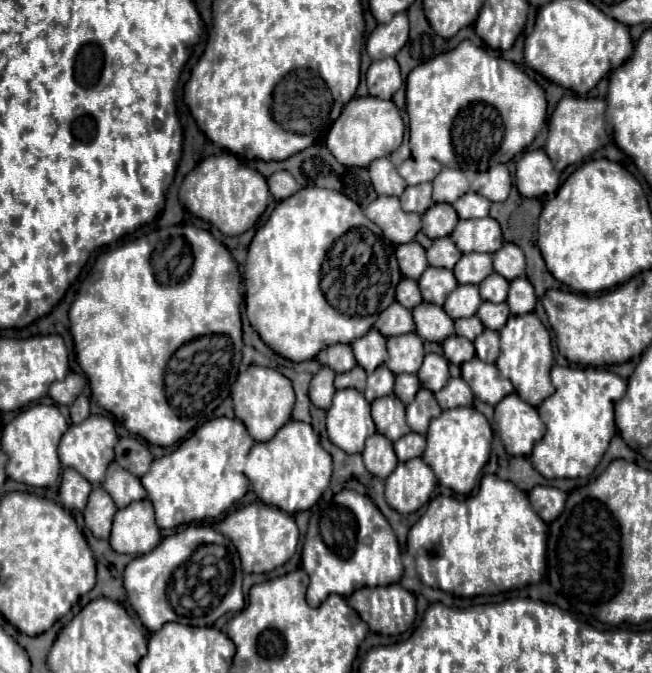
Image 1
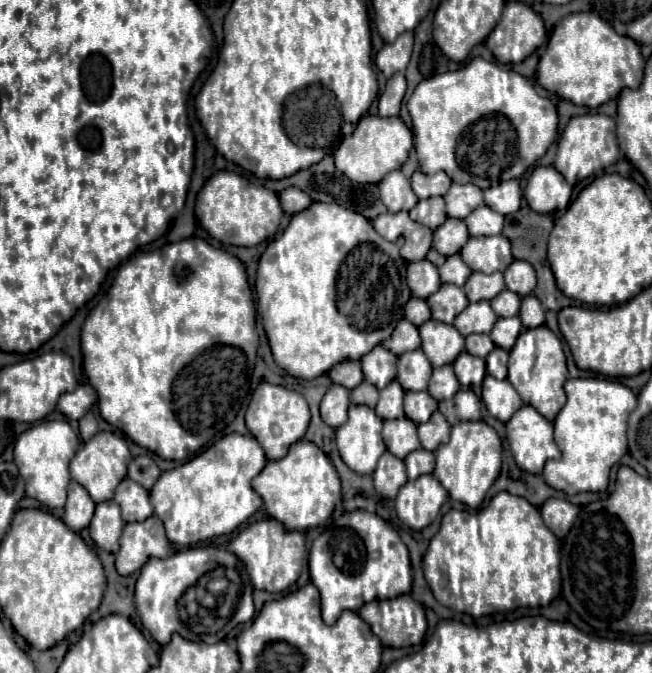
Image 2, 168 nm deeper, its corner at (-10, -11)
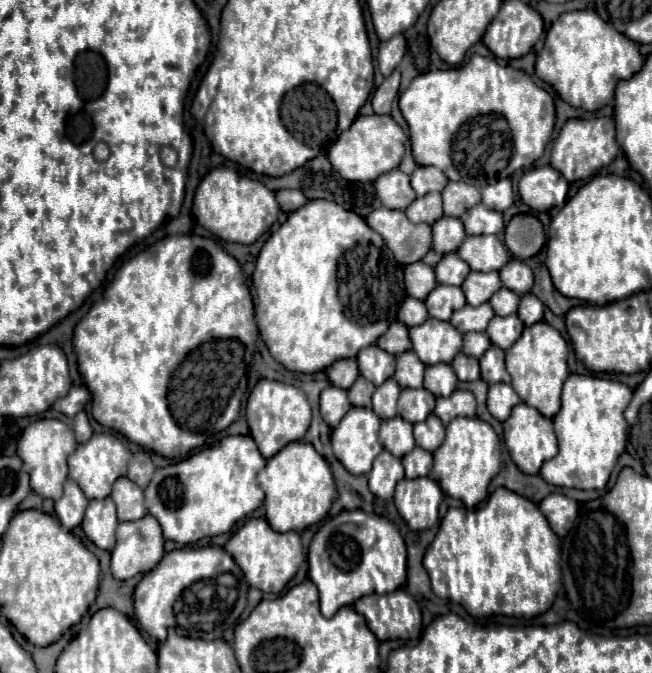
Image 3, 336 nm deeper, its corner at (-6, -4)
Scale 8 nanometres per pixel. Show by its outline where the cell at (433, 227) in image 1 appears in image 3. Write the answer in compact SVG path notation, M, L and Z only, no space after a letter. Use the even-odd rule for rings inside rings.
M443 216L433 224L433 250L439 254L449 254L459 248L465 240L463 222L453 216Z

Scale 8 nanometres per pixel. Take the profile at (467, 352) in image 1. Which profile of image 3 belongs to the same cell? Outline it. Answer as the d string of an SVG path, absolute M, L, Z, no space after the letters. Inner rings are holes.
M459 352L453 358L451 368L455 370L455 374L457 374L457 378L461 382L471 382L471 380L477 380L479 378L479 360L475 356L469 356L469 354Z

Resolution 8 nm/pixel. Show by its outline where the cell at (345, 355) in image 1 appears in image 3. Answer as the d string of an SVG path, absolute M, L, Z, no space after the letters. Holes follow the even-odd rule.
M351 358L351 360L337 360L335 364L331 364L325 370L325 374L329 376L331 384L347 390L357 380L359 370L357 370L357 364L355 364L355 358Z

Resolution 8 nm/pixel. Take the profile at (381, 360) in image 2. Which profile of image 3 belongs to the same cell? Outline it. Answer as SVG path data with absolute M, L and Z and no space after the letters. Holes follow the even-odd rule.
M377 344L363 348L357 356L357 364L361 376L371 380L375 386L383 384L383 380L391 378L395 372L395 356L383 352Z

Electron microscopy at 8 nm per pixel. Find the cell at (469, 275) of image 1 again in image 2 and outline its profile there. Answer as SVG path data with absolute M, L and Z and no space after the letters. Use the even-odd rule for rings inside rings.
M495 271L489 275L487 273L473 273L463 289L465 289L465 295L471 303L477 303L479 299L491 301L495 295L499 295L499 291L505 289L503 273L501 271Z

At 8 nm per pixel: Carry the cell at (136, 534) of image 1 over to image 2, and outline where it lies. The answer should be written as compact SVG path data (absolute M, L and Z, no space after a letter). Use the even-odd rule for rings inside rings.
M149 517L141 523L127 523L121 535L121 549L115 559L117 573L127 577L141 569L149 557L167 557L171 549L169 539L159 517Z

